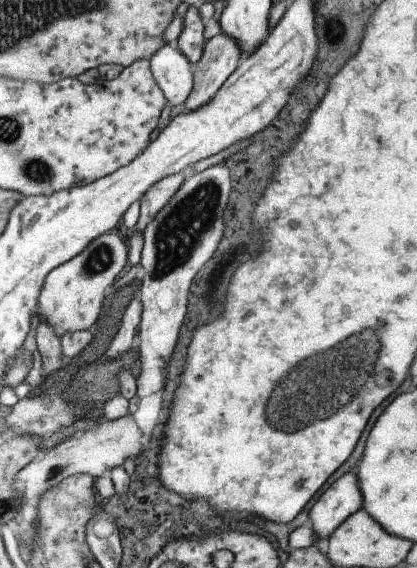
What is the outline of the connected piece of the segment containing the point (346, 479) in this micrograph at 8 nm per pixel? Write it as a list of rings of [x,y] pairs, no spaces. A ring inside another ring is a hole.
[[[349,471],[338,478],[310,510],[312,530],[318,536],[315,544],[329,539],[346,518],[361,509],[362,492],[358,488],[358,478]]]

